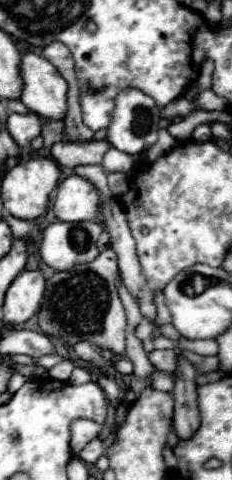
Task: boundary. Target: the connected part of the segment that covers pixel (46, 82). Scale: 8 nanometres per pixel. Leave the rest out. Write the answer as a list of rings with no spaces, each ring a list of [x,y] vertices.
[[[25,53],[21,77],[25,81],[21,101],[43,119],[63,121],[67,111],[67,83],[61,73],[41,55]]]

